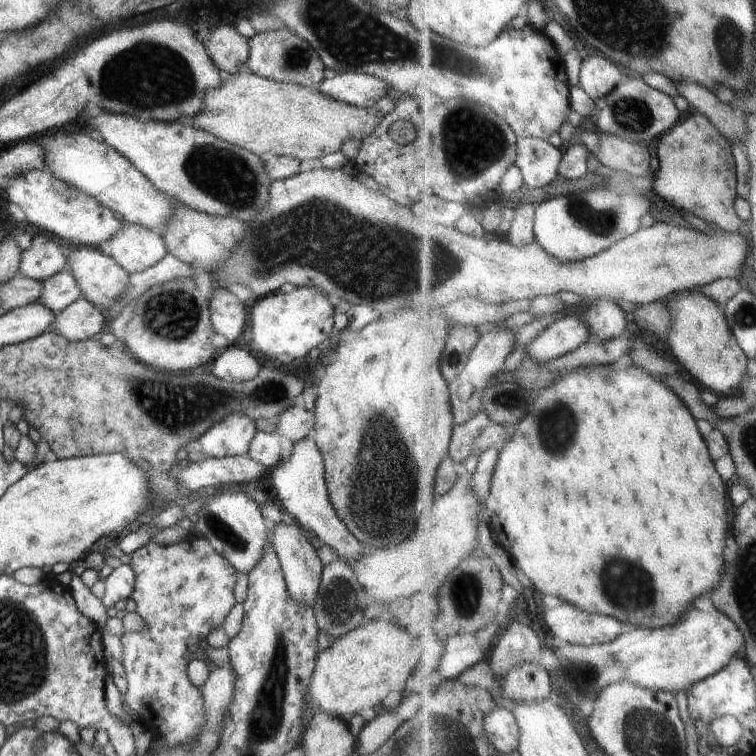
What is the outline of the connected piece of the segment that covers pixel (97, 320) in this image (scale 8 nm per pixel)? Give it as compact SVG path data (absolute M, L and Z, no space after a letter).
M80 297L55 316L51 328L58 336L75 343L99 338L108 327L103 311Z

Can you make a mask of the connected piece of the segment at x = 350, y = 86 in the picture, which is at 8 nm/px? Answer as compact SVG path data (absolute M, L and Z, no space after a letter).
M350 72L325 79L315 90L334 101L366 109L373 107L376 101L388 92L388 86L372 76Z

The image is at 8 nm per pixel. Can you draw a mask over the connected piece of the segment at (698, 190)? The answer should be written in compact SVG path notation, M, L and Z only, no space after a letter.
M705 114L688 115L686 120L656 142L662 174L660 172L657 174L654 190L658 190L658 194L664 199L673 201L676 205L680 204L680 208L706 220L707 223L714 223L726 231L739 231L745 225L736 210L737 199L741 196L739 169L731 140L720 128L716 127Z

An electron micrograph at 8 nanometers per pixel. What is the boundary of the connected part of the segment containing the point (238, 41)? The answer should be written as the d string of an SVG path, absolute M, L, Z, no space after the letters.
M228 24L211 29L210 40L203 46L222 75L230 76L241 72L249 58L247 38L236 27Z

